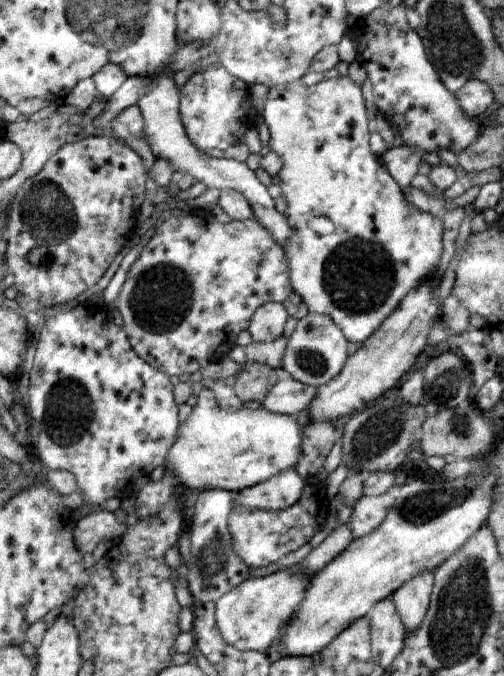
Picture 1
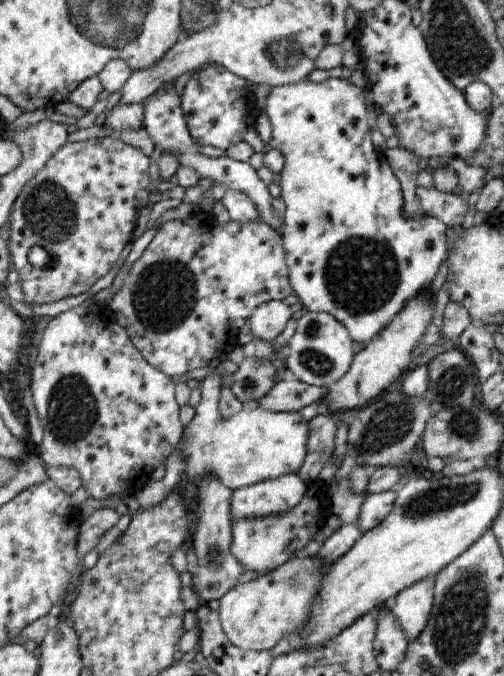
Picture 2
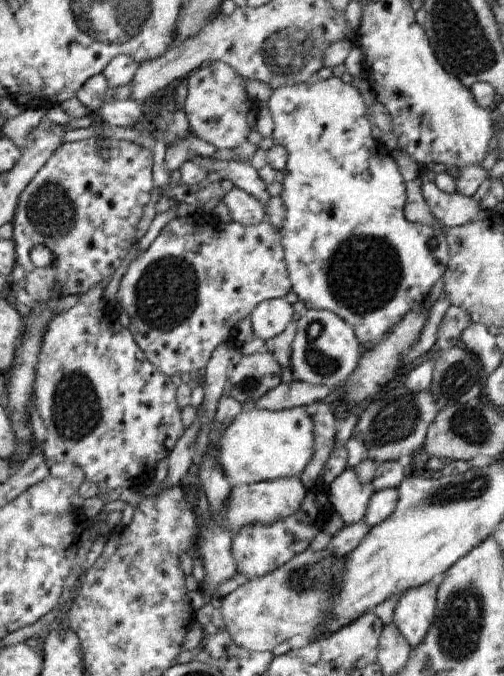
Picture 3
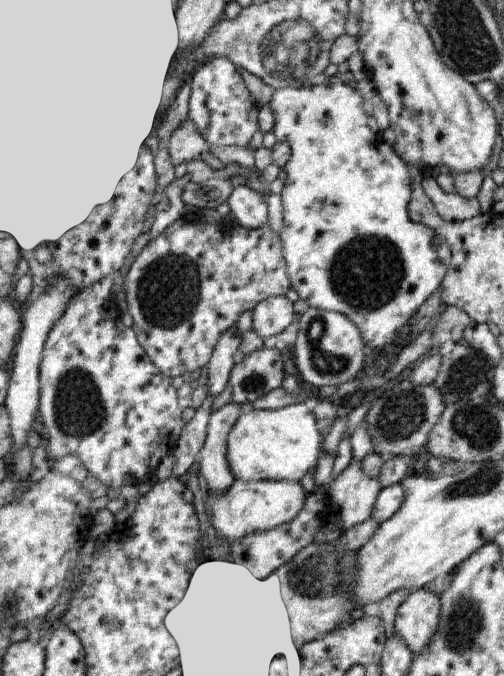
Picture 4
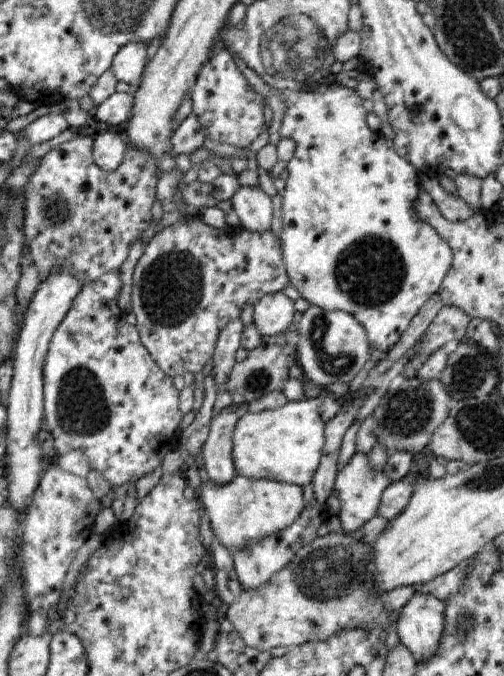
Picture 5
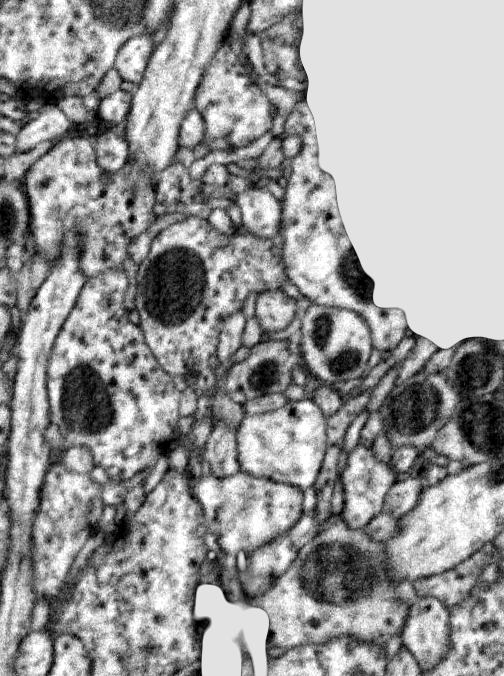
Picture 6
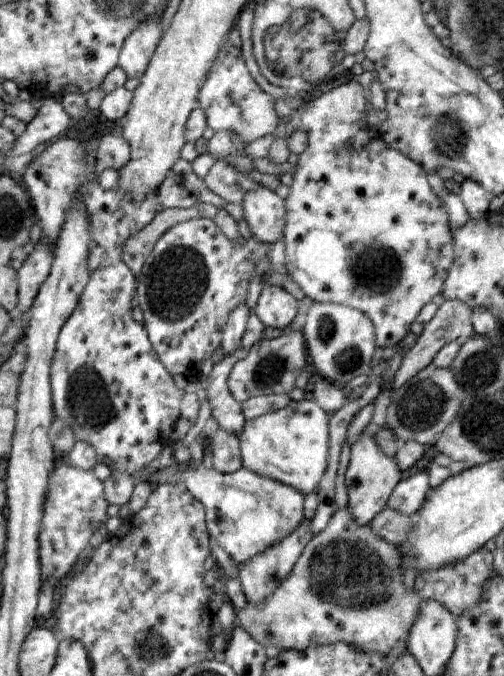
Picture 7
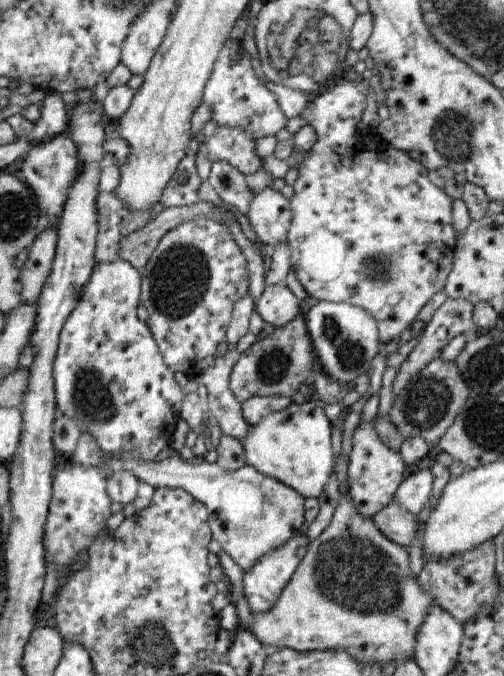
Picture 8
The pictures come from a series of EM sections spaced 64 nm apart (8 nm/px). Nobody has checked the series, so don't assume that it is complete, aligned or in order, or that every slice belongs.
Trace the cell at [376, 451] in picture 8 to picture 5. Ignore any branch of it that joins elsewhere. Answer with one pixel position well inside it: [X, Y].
[360, 488]

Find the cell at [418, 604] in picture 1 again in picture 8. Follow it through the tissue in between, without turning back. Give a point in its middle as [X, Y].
[438, 642]

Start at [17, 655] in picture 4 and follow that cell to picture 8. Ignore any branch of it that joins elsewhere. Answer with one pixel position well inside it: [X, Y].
[45, 648]

